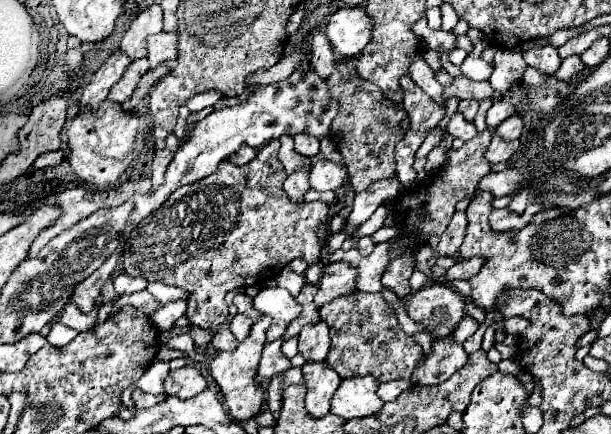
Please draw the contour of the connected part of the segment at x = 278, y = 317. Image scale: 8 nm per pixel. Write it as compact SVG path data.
M261 288L253 296L253 308L259 310L263 316L271 316L273 322L267 330L267 342L279 340L293 318L299 316L301 306L295 298L283 288Z

